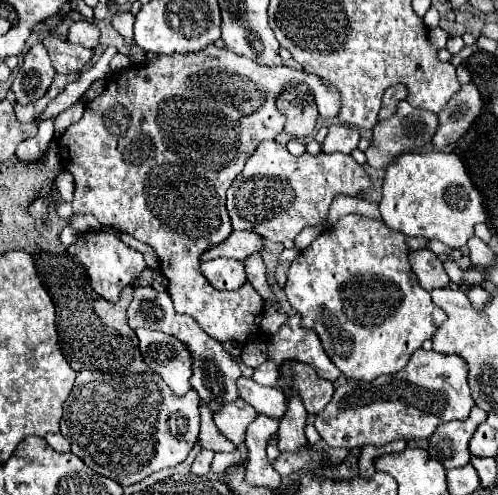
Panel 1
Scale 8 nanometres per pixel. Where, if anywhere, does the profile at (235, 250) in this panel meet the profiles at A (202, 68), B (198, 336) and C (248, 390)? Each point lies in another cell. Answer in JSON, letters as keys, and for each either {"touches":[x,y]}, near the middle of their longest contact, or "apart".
{"A":{"touches":[215,246]},"B":"apart","C":"apart"}

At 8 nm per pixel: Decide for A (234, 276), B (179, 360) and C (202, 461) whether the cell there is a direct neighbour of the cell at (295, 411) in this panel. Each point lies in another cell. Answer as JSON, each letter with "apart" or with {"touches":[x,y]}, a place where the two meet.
{"A":"apart","B":"apart","C":"apart"}

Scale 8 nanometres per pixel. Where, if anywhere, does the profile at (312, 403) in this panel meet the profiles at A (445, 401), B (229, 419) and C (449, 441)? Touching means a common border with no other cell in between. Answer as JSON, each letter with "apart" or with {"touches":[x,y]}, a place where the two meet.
{"A":{"touches":[327,403]},"B":"apart","C":"apart"}

